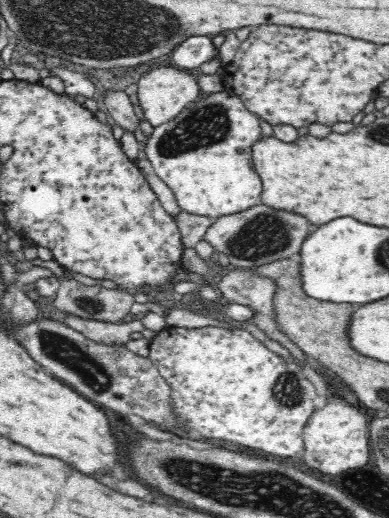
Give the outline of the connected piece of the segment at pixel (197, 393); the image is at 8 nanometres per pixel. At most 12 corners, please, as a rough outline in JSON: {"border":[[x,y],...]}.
{"border":[[236,326],[149,360],[201,439],[301,456],[316,389]]}

